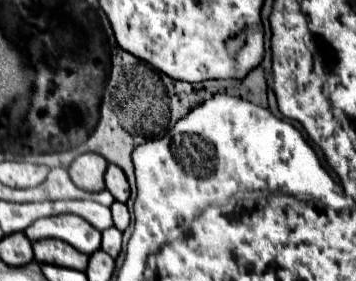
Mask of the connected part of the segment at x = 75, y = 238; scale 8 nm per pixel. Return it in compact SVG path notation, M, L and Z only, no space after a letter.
M75 214L41 218L25 230L25 236L31 242L43 240L43 238L57 238L75 246L83 254L93 254L95 250L101 248L101 232L97 232L87 220Z

